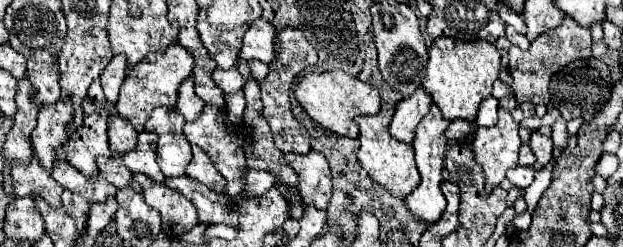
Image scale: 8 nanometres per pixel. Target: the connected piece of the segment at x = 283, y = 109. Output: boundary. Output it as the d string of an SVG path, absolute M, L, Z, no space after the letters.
M285 27L283 31L279 31L277 35L279 41L279 55L277 59L273 59L269 63L269 73L267 77L261 81L261 101L263 101L263 117L267 119L267 123L271 125L273 131L273 143L279 147L281 153L309 153L309 133L303 133L303 125L293 117L291 113L291 103L289 103L289 91L293 87L295 77L305 69L305 67L313 67L317 63L317 51L315 47L303 37L303 33L299 29L293 27Z

